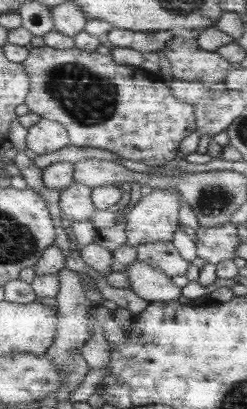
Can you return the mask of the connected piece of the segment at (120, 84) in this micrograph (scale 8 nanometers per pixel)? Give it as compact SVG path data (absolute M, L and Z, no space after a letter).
M46 45L44 47L33 48L29 58L24 63L28 73L30 73L30 79L33 81L33 87L25 104L32 112L39 113L46 119L63 123L66 129L69 129L71 144L73 145L80 147L101 147L120 154L123 159L144 162L154 167L165 165L169 161L172 161L175 158L174 155L176 155L176 149L178 149L180 141L190 136L196 130L194 105L190 104L190 102L178 100L172 94L172 90L168 89L164 83L154 81L152 75L148 74L140 66L129 66L118 63L112 53L103 55L102 53L98 53L97 50L88 52L78 47L74 47L74 49L56 49Z

